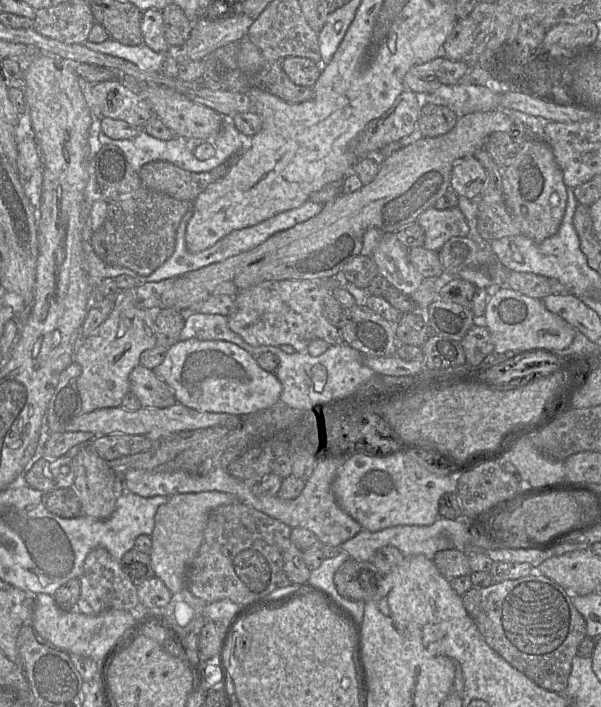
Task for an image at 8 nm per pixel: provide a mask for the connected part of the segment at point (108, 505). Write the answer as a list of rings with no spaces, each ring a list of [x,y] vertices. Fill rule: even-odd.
[[[90,443],[72,448],[66,455],[73,459],[75,476],[73,488],[77,493],[82,507],[82,515],[99,520],[108,519],[115,510],[117,499],[124,491],[124,482],[121,476],[115,474],[102,459]]]

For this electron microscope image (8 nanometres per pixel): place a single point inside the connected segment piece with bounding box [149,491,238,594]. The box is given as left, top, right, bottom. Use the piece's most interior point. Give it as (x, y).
(179, 527)

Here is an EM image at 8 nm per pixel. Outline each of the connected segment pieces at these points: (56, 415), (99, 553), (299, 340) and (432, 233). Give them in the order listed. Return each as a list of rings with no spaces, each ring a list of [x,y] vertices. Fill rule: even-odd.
[[[73,361],[60,375],[58,385],[49,402],[47,418],[52,434],[66,432],[66,426],[82,414],[77,379],[81,366]]]
[[[95,548],[88,553],[79,577],[80,596],[74,609],[88,616],[110,610],[131,610],[140,607],[137,586],[123,571],[119,561],[104,548]]]
[[[340,273],[327,279],[277,280],[259,283],[234,296],[236,311],[228,317],[229,328],[240,335],[245,342],[255,347],[289,345],[294,348],[295,352],[300,352],[307,351],[308,345],[315,339],[322,339],[330,346],[342,344],[344,342],[339,329],[333,326],[324,315],[323,302],[335,288],[343,287],[346,283],[348,282],[340,277]]]
[[[458,207],[447,210],[427,209],[415,223],[425,232],[422,247],[437,253],[452,237],[467,237],[469,233],[468,223]]]

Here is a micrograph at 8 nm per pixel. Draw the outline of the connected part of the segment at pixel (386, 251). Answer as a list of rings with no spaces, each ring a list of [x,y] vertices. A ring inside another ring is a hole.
[[[382,233],[371,259],[379,275],[401,293],[410,296],[424,277],[410,263],[408,255],[409,248],[400,243],[395,233]]]

